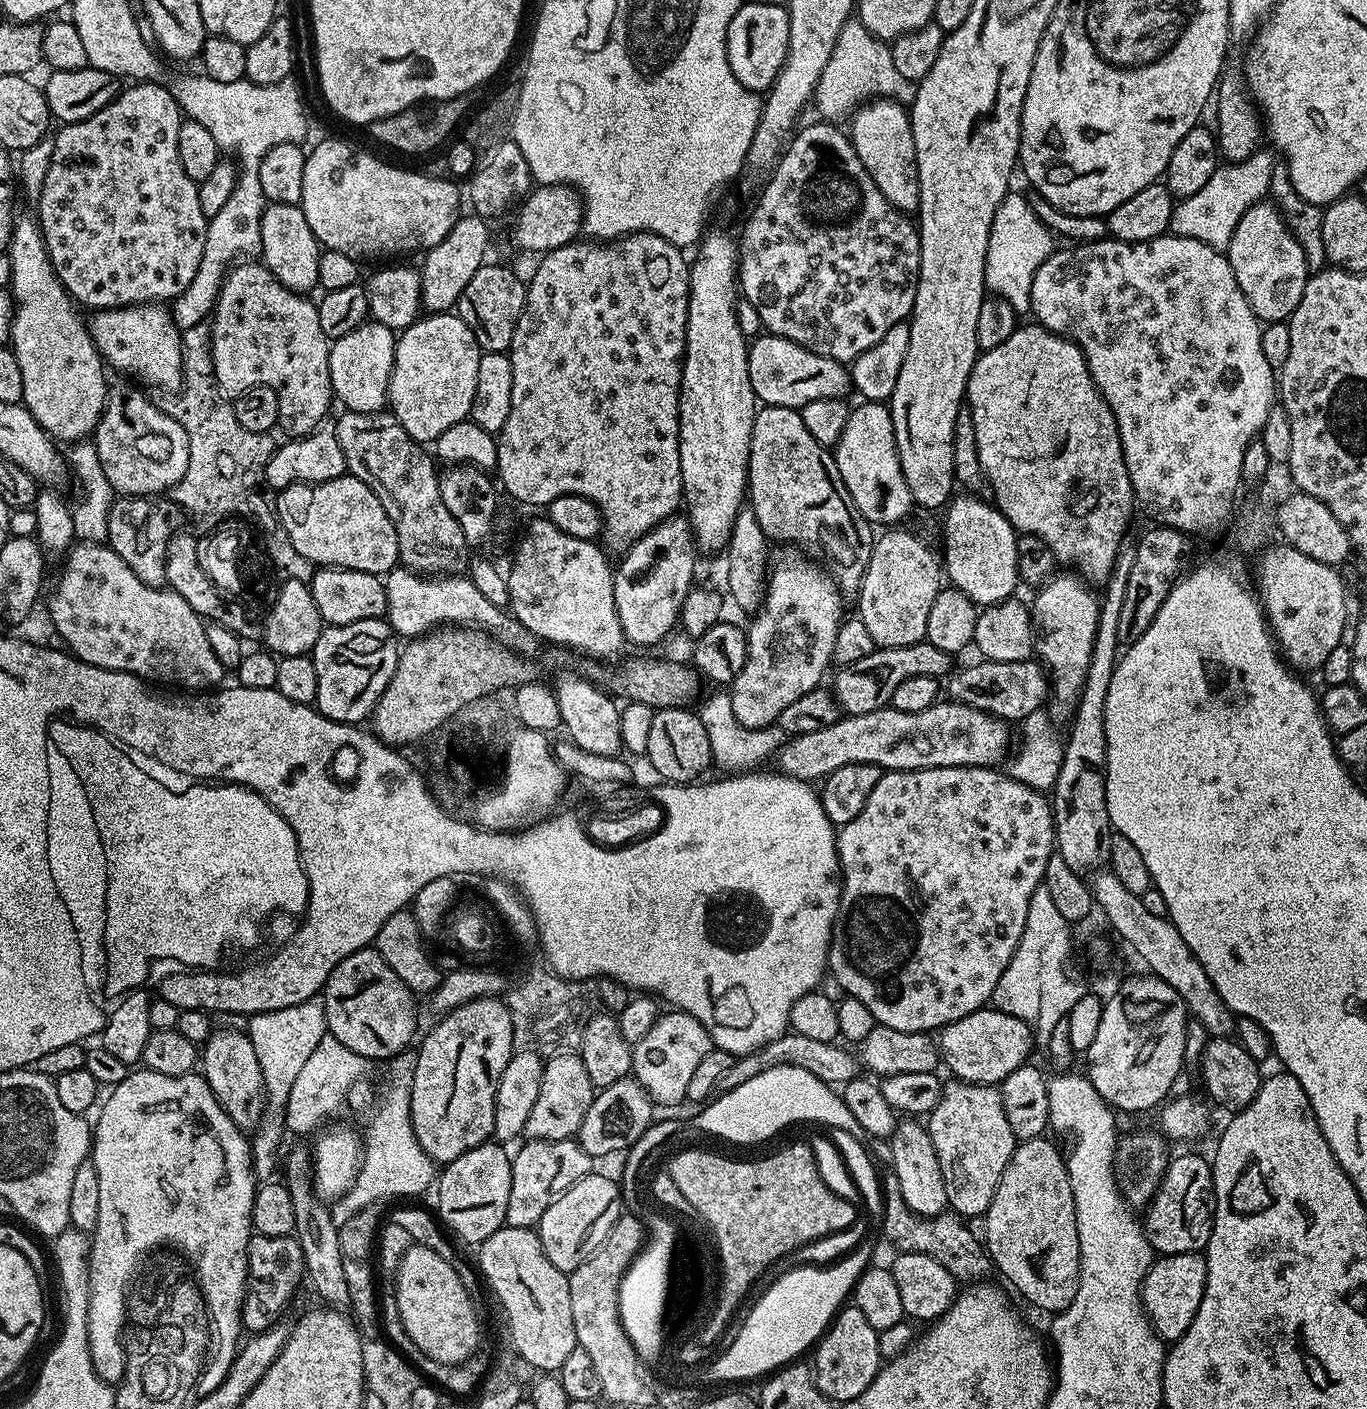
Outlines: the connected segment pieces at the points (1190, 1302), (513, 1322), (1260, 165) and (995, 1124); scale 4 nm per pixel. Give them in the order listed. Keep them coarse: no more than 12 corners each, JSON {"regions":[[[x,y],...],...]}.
{"regions":[[[1200,1252],[1153,1259],[1140,1301],[1161,1340],[1198,1314],[1208,1261]],[[502,1227],[479,1275],[540,1374],[578,1347],[568,1273],[539,1231]],[[1271,151],[1217,167],[1172,210],[1171,235],[1227,253],[1269,195]],[[945,1083],[926,1117],[948,1208],[983,1217],[1018,1143],[999,1087]]]}

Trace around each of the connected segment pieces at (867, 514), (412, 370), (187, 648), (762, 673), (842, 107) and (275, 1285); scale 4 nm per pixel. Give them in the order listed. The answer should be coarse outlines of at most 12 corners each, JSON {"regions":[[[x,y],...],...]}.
{"regions":[[[860,402],[834,446],[869,524],[914,508],[884,402]],[[451,311],[399,333],[388,387],[410,439],[469,419],[481,348]],[[107,543],[67,551],[48,616],[77,660],[160,686],[226,676],[186,598]],[[777,548],[730,685],[744,728],[821,687],[840,587]],[[849,18],[826,62],[823,119],[873,98],[908,102],[891,47]],[[253,1235],[241,1325],[267,1332],[305,1279],[295,1235]]]}

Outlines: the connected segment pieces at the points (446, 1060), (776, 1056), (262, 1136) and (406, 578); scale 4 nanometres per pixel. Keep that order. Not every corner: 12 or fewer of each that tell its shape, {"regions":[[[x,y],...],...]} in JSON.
{"regions":[[[483,996],[414,1056],[418,1146],[443,1166],[493,1135],[514,1045]],[[789,1030],[739,1057],[723,1076],[730,1091],[778,1066],[801,1067],[828,1085],[862,1072],[840,1042]],[[321,995],[249,1017],[264,1112],[252,1172],[271,1181],[291,1087],[327,1035]],[[397,566],[384,580],[400,638],[475,628],[525,650],[537,643],[464,574]]]}

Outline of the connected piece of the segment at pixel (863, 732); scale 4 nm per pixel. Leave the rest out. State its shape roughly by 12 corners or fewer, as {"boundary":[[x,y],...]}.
{"boundary":[[885,706],[791,737],[775,767],[820,782],[999,765],[1009,725],[977,708]]}

